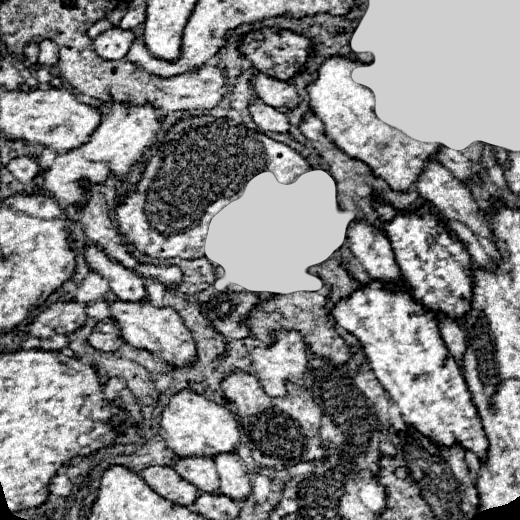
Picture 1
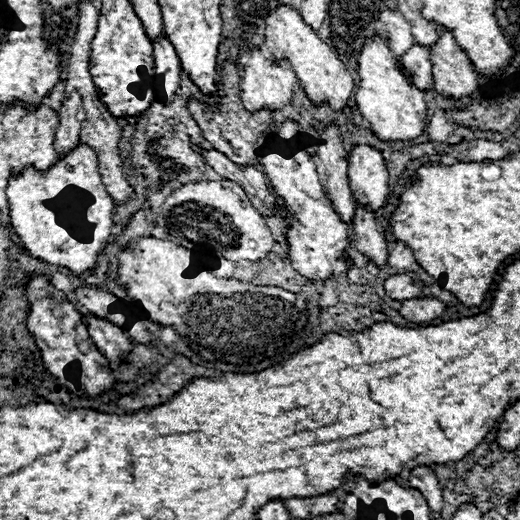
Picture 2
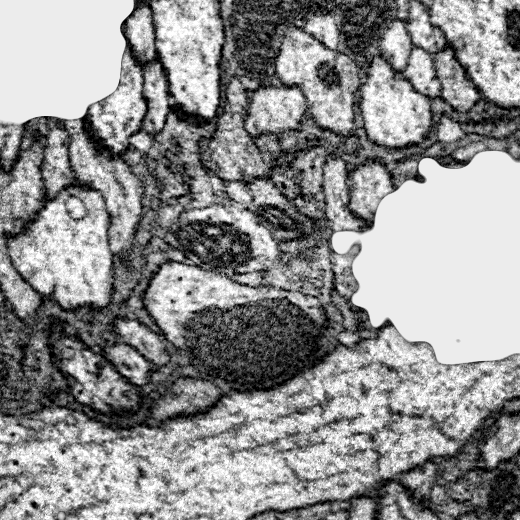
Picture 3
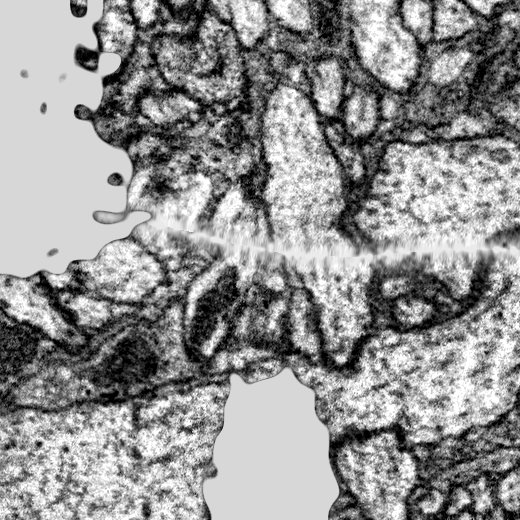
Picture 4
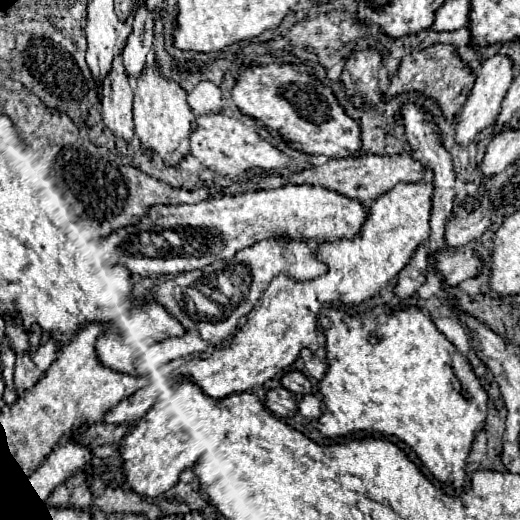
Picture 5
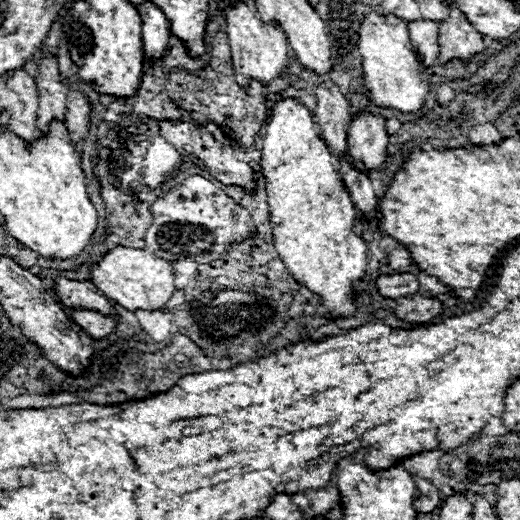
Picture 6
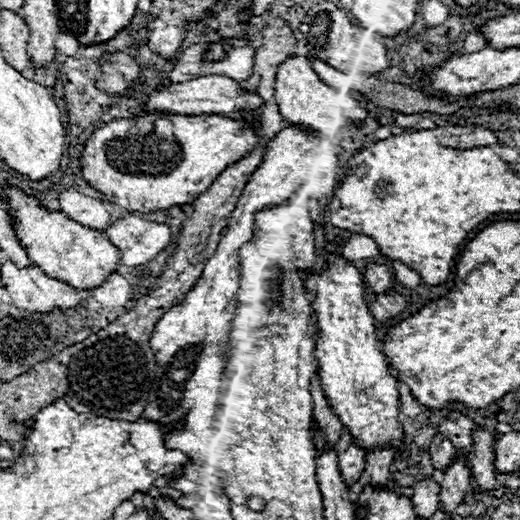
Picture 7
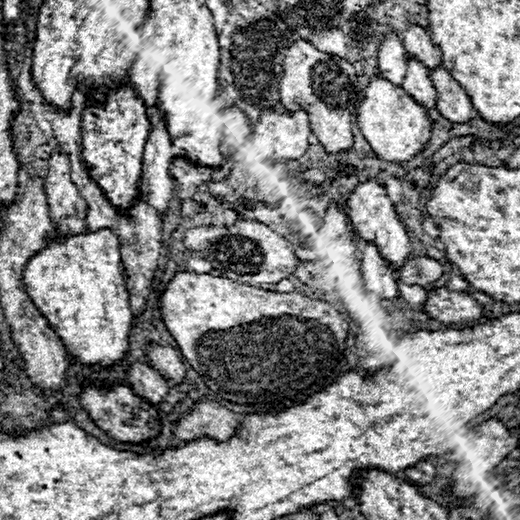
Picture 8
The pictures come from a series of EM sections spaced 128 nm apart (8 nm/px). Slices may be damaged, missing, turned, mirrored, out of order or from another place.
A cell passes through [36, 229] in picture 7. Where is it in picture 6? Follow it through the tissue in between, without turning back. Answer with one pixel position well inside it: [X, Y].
[136, 279]

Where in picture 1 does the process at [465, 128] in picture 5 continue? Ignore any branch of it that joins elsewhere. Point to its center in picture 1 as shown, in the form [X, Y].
[284, 360]

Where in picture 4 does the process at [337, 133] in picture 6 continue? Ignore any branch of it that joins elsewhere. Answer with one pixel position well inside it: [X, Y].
[327, 76]

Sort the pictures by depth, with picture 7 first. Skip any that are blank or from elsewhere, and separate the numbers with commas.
7, 5, 4, 6, 2, 3, 8, 1

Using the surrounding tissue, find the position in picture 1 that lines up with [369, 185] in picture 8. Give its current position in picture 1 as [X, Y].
[199, 378]

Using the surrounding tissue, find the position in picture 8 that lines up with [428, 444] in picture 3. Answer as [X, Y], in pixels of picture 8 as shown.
[433, 448]

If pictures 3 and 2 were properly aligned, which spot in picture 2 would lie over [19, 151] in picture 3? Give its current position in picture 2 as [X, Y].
[34, 145]

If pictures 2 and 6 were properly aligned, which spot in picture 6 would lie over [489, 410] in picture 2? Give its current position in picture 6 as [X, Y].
[490, 408]

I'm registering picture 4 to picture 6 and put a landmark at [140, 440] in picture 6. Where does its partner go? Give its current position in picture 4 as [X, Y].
[146, 441]

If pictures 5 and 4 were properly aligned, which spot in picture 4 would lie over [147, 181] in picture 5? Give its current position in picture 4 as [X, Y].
[146, 309]

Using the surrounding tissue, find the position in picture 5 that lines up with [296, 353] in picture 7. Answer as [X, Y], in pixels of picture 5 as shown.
[197, 337]

